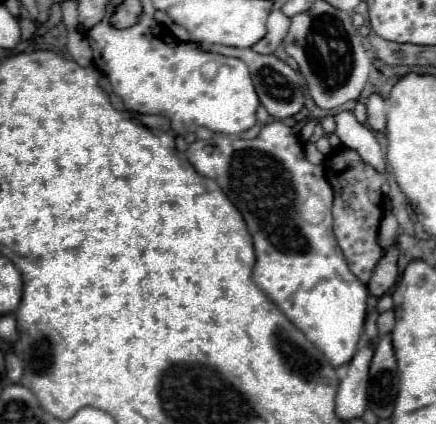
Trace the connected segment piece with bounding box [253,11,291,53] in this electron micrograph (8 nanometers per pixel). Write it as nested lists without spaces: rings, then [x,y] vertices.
[[[273,11],[267,21],[267,35],[259,43],[255,43],[253,51],[273,53],[277,49],[277,45],[285,39],[285,35],[289,31],[289,23],[291,23],[291,19],[283,11]]]

